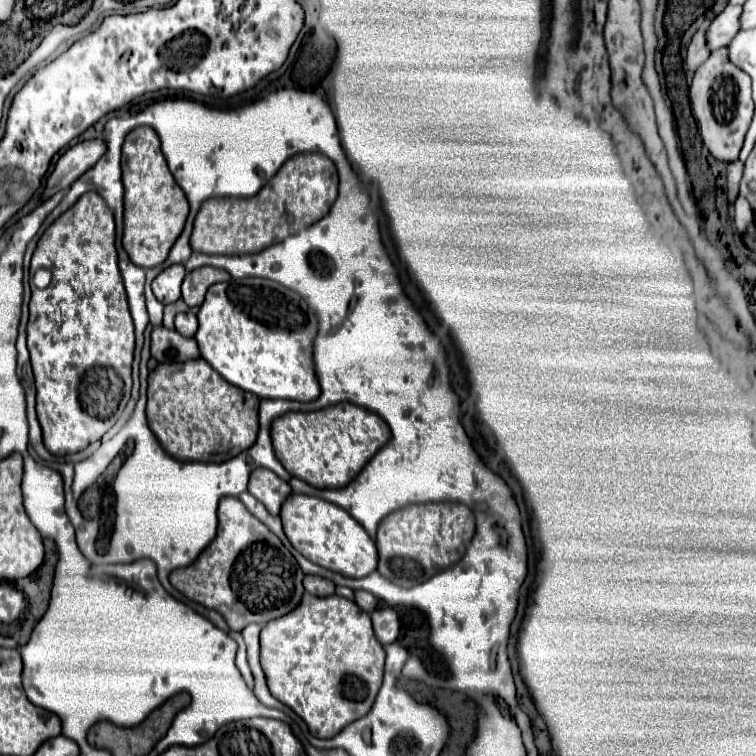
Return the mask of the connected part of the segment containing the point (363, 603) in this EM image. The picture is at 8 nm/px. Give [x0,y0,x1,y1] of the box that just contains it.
[354,591,378,613]

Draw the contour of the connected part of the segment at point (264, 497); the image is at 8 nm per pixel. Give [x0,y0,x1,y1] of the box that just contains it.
[248,469,292,515]

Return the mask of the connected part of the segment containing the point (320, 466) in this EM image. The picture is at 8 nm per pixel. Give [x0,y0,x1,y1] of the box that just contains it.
[272,403,390,489]

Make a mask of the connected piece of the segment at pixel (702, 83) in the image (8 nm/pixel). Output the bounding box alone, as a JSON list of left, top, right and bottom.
[690,47,754,161]

